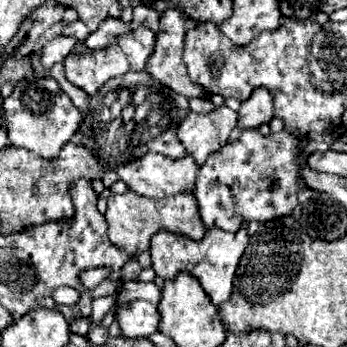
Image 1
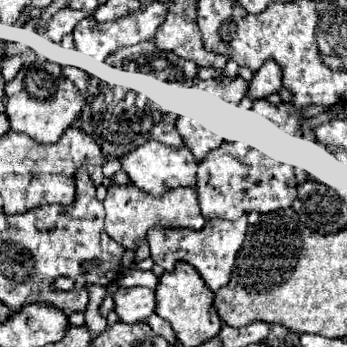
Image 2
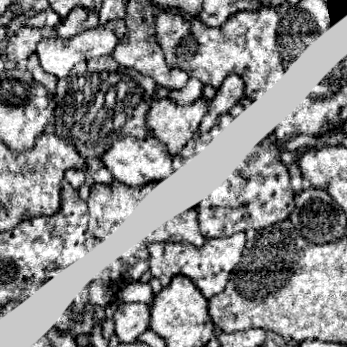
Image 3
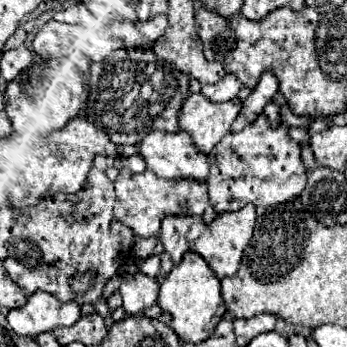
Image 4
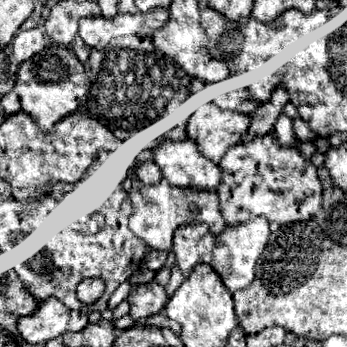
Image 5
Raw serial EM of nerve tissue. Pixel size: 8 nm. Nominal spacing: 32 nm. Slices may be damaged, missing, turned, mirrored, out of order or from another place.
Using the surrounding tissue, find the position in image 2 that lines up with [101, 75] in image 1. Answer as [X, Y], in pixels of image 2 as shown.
[109, 46]

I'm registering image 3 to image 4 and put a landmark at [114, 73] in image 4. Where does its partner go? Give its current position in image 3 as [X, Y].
[77, 85]

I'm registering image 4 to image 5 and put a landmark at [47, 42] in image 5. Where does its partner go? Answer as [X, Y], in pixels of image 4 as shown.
[34, 62]

